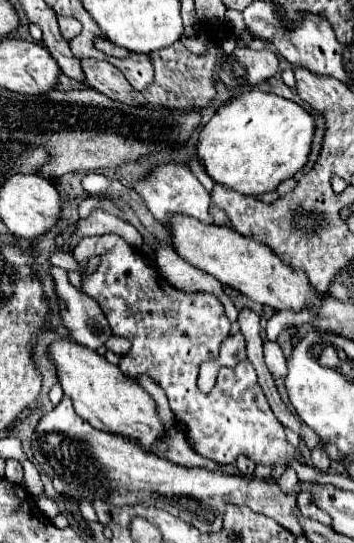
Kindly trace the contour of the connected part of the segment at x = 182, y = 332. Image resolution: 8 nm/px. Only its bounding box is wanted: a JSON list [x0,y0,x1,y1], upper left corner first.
[73,234,301,468]

